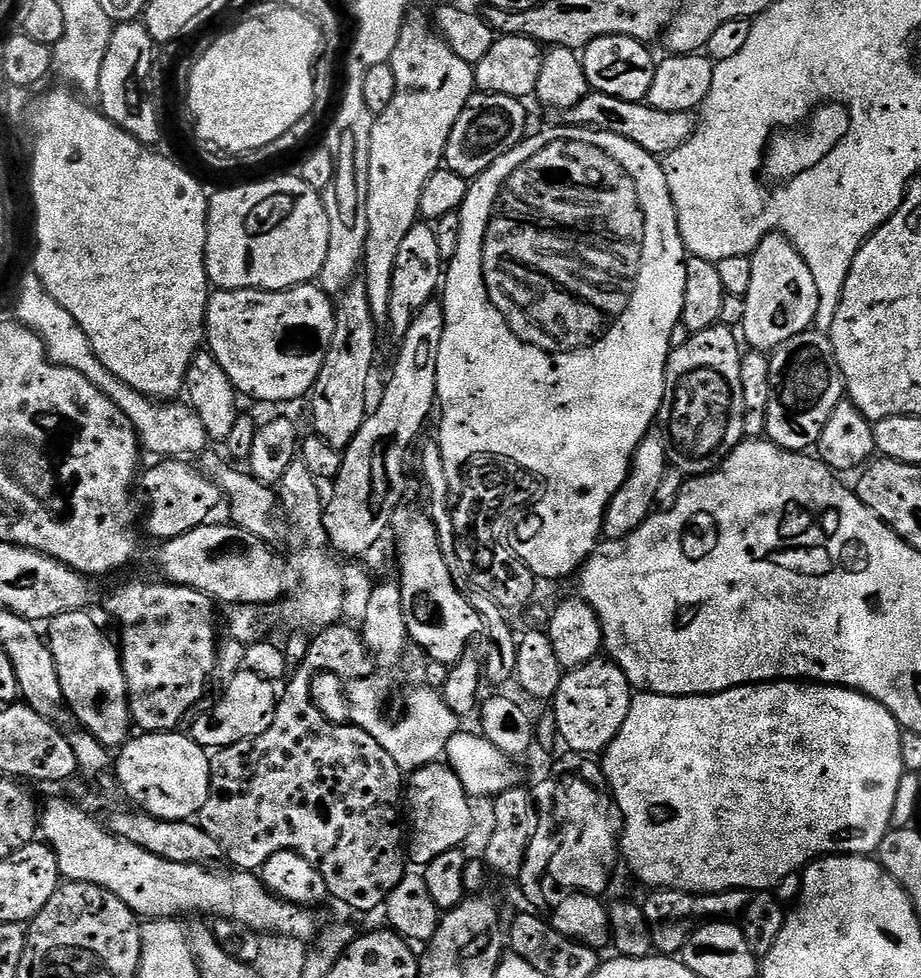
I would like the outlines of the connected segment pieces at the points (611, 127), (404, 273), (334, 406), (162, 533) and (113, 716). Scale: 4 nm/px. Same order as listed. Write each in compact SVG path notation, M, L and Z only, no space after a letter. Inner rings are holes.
M589 91L578 106L570 106L563 111L551 113L551 123L556 126L564 125L574 128L598 128L602 132L618 134L646 150L651 156L663 158L668 156L678 146L682 146L696 132L697 117L690 112L671 112L651 108L647 102L635 104L626 102L622 98L614 98L610 94Z
M417 222L410 230L410 234L406 234L406 238L402 241L402 247L398 249L398 262L394 262L394 286L390 290L390 314L387 323L387 327L392 328L393 337L404 336L406 330L410 330L410 322L414 322L418 310L422 310L422 306L426 306L434 299L441 284L442 261L438 254L438 238L435 227L428 222Z
M357 278L353 280L345 292L339 293L334 307L336 310L336 317L334 318L334 338L330 338L330 350L326 354L326 362L318 374L316 385L312 387L310 401L312 400L312 424L316 427L313 428L315 435L321 436L330 446L343 450L350 446L354 434L358 434L358 430L362 430L364 419L366 419L370 411L370 404L368 405L368 383L372 380L372 367L376 364L376 331L378 331L378 325L375 318L370 314L370 298L366 294L366 286L364 285L363 279Z
M164 458L139 477L138 488L148 495L148 532L156 542L173 540L209 519L208 512L221 507L222 493L213 480L180 458Z
M87 611L58 614L47 621L48 649L54 654L58 678L62 682L64 703L69 713L76 715L75 723L85 728L93 738L109 750L116 750L129 739L133 731L132 715L128 712L128 687L124 667L120 664L120 649L96 625Z

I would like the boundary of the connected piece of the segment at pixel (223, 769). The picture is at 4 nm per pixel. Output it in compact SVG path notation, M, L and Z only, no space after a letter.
M341 622L339 624L332 624L328 628L321 628L319 631L315 633L316 636L312 641L308 644L308 649L304 652L304 661L300 664L300 669L297 670L296 673L293 674L292 677L288 680L288 685L285 688L282 688L282 691L279 693L277 702L276 702L276 713L274 714L274 722L270 726L270 730L266 730L266 734L262 734L261 736L257 736L255 740L251 741L251 743L245 742L242 744L235 744L234 746L230 746L229 748L217 751L215 755L211 757L212 761L212 773L210 774L210 794L206 798L206 806L202 806L202 810L200 811L200 815L198 817L198 823L202 830L206 830L206 834L210 834L210 838L214 838L214 842L218 842L218 846L220 847L221 853L226 857L228 856L228 860L233 869L239 870L241 872L254 872L259 873L260 868L269 860L274 854L278 854L279 852L296 852L302 858L306 858L306 862L310 862L314 867L318 870L318 874L322 874L322 878L326 882L326 886L328 887L328 895L334 901L341 900L342 903L345 904L348 908L353 908L356 912L372 912L375 910L383 909L388 895L390 894L390 890L394 890L394 886L398 886L398 882L402 882L402 878L404 877L404 873L406 871L406 832L402 827L402 793L406 788L406 776L405 773L400 769L398 765L394 762L394 758L390 758L390 754L386 754L386 750L382 750L381 748L376 747L376 740L374 738L370 738L370 734L366 734L360 728L352 727L352 726L341 726L339 724L332 724L327 718L320 713L320 711L312 706L312 680L317 674L320 672L329 672L330 674L338 674L341 680L345 682L351 682L354 680L367 680L373 674L372 671L377 671L378 665L372 655L371 652L368 651L368 647L364 645L364 637L361 635L359 631L356 632L352 628L347 628L347 623Z

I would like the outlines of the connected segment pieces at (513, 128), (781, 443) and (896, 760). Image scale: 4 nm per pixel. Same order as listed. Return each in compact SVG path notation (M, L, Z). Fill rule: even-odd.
M489 92L473 95L462 110L458 122L454 122L454 130L450 130L443 159L446 167L459 176L475 178L494 166L502 154L514 150L514 146L521 144L529 131L528 112L520 104L523 103L514 96Z
M809 330L782 342L770 356L770 402L768 403L768 431L767 439L779 448L788 452L807 453L815 449L818 438L822 438L822 430L826 422L830 422L830 414L838 406L838 402L845 399L844 375L836 361L832 349L831 339L823 332Z
M778 680L762 684L743 684L740 688L731 688L725 692L713 692L710 696L654 696L651 694L636 694L632 697L630 714L626 714L626 722L622 722L622 730L610 742L610 746L603 753L602 767L604 779L608 781L611 795L614 797L614 808L622 821L622 831L618 836L618 852L628 863L628 868L652 890L661 888L673 888L676 892L725 892L726 890L738 890L743 888L749 894L764 894L774 890L782 882L782 878L797 875L808 867L814 860L826 856L866 856L875 853L879 849L882 838L892 828L892 815L894 814L894 798L898 798L898 786L905 776L902 766L902 749L900 747L900 733L902 729L898 721L876 700L864 696L860 692L854 692L850 688L837 688L834 684L817 684L815 682L797 682L795 680Z

